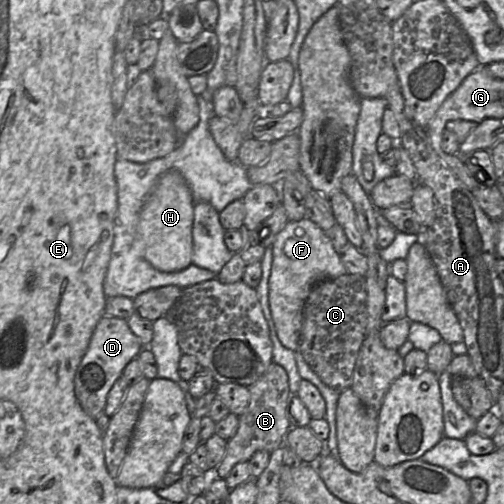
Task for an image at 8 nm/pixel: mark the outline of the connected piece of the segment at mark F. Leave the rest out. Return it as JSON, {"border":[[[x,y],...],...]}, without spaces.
{"border":[[[308,218],[288,221],[277,234],[272,246],[272,265],[268,281],[268,303],[280,343],[299,351],[302,313],[313,285],[322,279],[347,273],[325,232]]]}

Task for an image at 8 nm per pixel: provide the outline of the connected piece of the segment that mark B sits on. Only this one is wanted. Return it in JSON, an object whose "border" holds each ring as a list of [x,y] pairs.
{"border":[[[272,362],[265,373],[247,388],[250,393],[249,404],[244,413],[238,417],[237,430],[227,441],[224,458],[214,471],[215,478],[225,479],[237,463],[248,462],[257,451],[271,453],[284,445],[285,435],[291,429],[286,417],[287,402],[291,394],[288,376],[283,367]]]}

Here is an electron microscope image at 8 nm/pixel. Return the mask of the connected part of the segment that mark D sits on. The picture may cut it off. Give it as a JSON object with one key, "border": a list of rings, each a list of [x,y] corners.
{"border":[[[103,316],[98,322],[86,353],[75,374],[75,396],[85,413],[94,420],[104,413],[107,395],[114,383],[122,376],[126,365],[136,359],[144,349],[127,322],[113,316]]]}

